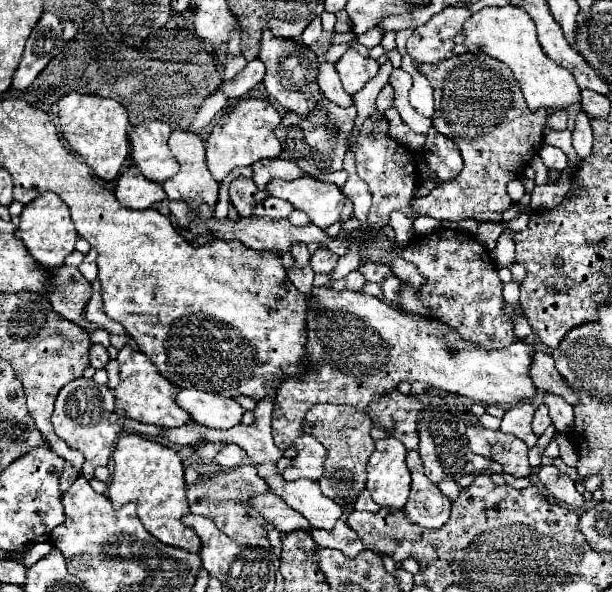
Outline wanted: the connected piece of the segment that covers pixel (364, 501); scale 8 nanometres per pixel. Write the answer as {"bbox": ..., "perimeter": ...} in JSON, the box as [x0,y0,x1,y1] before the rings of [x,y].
{"bbox":[354,489,380,513],"perimeter":[[[364,489],[362,493],[360,493],[360,497],[356,499],[356,503],[354,503],[354,509],[356,511],[372,511],[372,513],[376,513],[380,507],[374,503],[374,499],[368,495],[368,489]]]}

